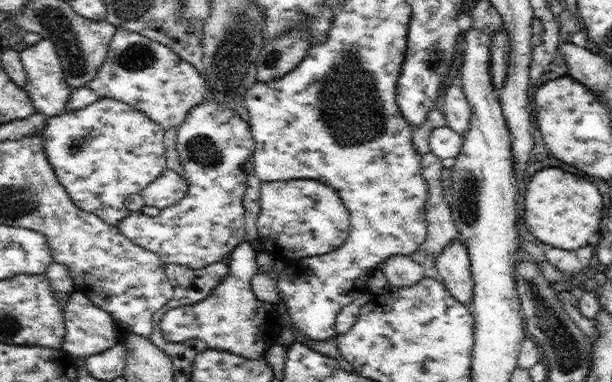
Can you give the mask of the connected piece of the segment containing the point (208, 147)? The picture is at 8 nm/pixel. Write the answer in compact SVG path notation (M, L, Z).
M206 98L194 106L177 129L180 164L188 184L188 194L156 217L141 211L128 212L118 230L130 241L156 253L165 264L201 269L221 261L242 241L246 241L243 197L248 187L246 168L254 155L251 126L228 105Z

